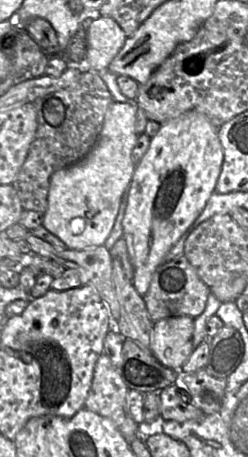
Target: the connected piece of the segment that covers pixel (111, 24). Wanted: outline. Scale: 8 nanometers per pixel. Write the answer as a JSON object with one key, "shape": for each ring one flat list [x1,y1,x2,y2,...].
{"shape":[[111,17,93,20,87,31,86,67,95,72,108,71,108,66,122,49,126,35]]}

